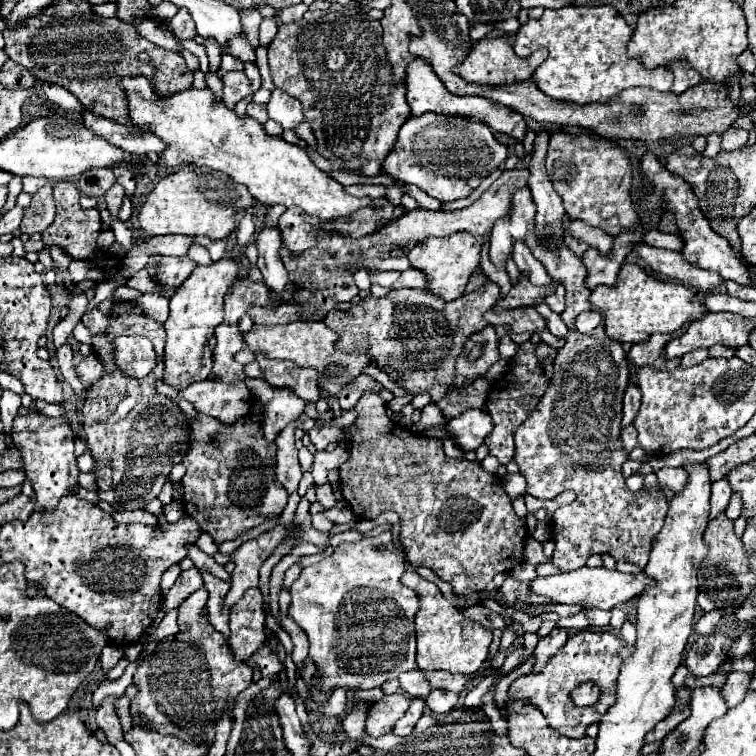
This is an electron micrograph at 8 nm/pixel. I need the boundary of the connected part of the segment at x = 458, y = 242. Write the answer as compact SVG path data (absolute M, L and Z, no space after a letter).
M452 234L448 238L428 238L424 244L416 244L412 252L408 254L408 260L412 268L422 270L426 276L424 290L430 290L434 296L440 296L442 300L450 302L464 294L466 284L480 264L480 248L482 248L482 236L476 238L472 234Z

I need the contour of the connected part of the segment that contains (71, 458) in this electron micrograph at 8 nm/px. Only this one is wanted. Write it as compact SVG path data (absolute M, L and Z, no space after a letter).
M40 412L16 416L12 426L12 440L22 452L24 472L32 480L36 502L44 510L52 510L62 496L68 496L70 488L78 484L78 464L74 454L74 432L66 418L50 418Z

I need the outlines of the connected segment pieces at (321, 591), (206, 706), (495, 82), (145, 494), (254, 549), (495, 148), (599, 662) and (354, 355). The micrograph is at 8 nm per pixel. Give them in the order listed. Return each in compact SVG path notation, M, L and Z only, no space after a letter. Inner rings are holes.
M382 532L380 536L376 538L362 538L358 542L344 542L340 544L332 556L326 556L322 558L318 564L314 566L306 566L300 574L300 578L292 584L290 588L290 594L292 594L292 604L290 604L290 610L288 610L288 616L296 620L296 624L306 632L308 640L310 640L310 656L318 668L318 676L316 680L320 680L320 684L324 684L324 688L338 688L338 686L346 686L348 690L362 690L364 686L382 686L386 680L390 678L398 678L402 672L410 672L416 668L416 630L414 630L414 616L416 612L420 610L420 604L418 604L418 598L416 594L402 586L400 584L400 576L404 574L406 570L406 556L404 552L396 546L394 538L392 538L392 532Z
M202 586L180 604L180 634L158 642L156 650L134 674L138 694L132 698L132 714L142 714L152 728L162 734L204 740L214 738L224 702L230 702L230 708L234 708L234 698L252 684L252 668L232 656L224 636L208 626L208 616L200 614L206 600L208 592Z
M508 34L500 36L500 38L484 38L480 42L476 42L472 46L472 50L468 52L468 56L456 66L456 74L462 76L466 82L476 82L476 84L492 84L492 86L500 86L500 84L514 84L514 82L522 82L532 78L534 70L548 58L548 50L538 48L536 52L532 52L528 58L520 58L514 54L512 42L508 38Z
M114 302L112 312L110 312L110 322L112 326L108 326L108 330L102 336L94 336L92 338L92 348L94 354L100 358L100 362L104 364L104 374L102 378L92 384L86 392L86 400L84 400L84 434L86 434L86 442L90 444L90 452L96 460L96 482L98 482L98 496L108 502L114 510L136 510L136 508L144 508L152 498L158 496L158 492L162 490L170 470L174 464L180 464L182 458L188 454L190 450L190 442L192 442L192 430L190 430L190 422L188 416L180 410L180 406L176 402L172 402L170 398L162 396L156 392L156 382L162 380L162 356L164 356L164 326L162 322L154 322L150 320L142 308L138 306L130 306L128 302ZM120 335L141 335L152 338L154 350L158 354L158 362L154 366L154 370L140 380L132 380L126 378L120 370L116 370L114 362L112 362L112 338ZM120 496L142 496L142 504L138 504L136 500L128 502L128 504L120 504L116 502L116 498Z
M278 524L272 530L260 534L258 538L244 542L232 554L232 558L236 558L236 568L232 572L230 592L228 592L226 600L224 600L228 606L234 606L248 588L258 586L258 570L260 570L260 566L274 552L274 548L286 538L286 534L288 534L288 528Z
M432 112L410 116L404 122L394 150L386 156L382 168L388 176L406 184L414 184L432 198L454 202L458 198L466 198L474 188L478 188L478 184L498 166L502 166L506 158L506 146L494 138L486 124Z
M584 630L568 638L568 642L556 652L556 656L548 662L548 666L538 672L538 674L526 674L520 676L518 680L512 682L508 694L510 696L520 696L520 698L530 698L536 708L544 712L548 718L548 724L568 736L568 738L580 738L586 734L586 728L594 722L600 722L600 718L608 712L608 708L616 700L616 676L620 672L622 660L618 658L618 650L622 648L622 640L614 636L612 632L594 632L594 630ZM582 682L596 682L602 690L598 704L588 706L588 708L578 708L572 698L570 690L574 690Z
M290 322L290 324L278 324L278 326L256 326L246 336L246 346L258 354L266 354L278 360L292 360L300 368L314 368L318 370L318 388L328 392L332 398L338 398L344 384L364 374L366 366L374 366L374 362L364 352L340 352L336 348L338 334L332 332L324 322Z

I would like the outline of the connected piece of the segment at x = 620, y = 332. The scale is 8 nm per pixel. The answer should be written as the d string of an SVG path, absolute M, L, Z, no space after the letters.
M624 264L614 288L596 286L590 294L590 302L602 312L606 334L616 342L638 344L648 340L648 336L660 332L670 334L682 328L690 318L698 320L704 316L706 308L698 302L690 288L674 282L660 282L654 276L646 274L638 264Z

